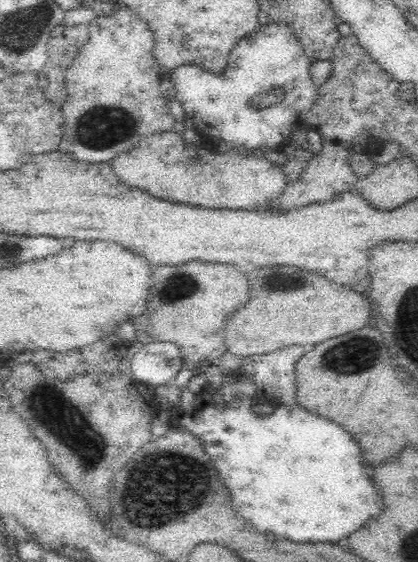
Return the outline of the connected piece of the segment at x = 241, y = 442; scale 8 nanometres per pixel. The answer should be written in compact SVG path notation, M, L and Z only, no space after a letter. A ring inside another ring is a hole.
M229 377L226 378L226 382L219 391L211 393L209 389L208 387L207 390L194 394L193 405L191 406L192 410L181 414L172 414L172 420L176 420L180 427L189 430L199 442L201 442L204 450L206 450L206 454L210 456L214 468L218 470L220 480L224 482L224 486L226 486L228 492L230 492L230 500L232 500L234 510L236 510L242 518L246 518L256 530L260 530L260 532L264 532L264 534L274 534L274 536L278 536L278 538L295 543L336 542L336 540L340 540L340 538L346 538L350 532L358 530L364 522L368 522L370 518L374 518L374 516L380 514L380 496L378 496L376 488L374 488L372 482L370 482L370 474L364 472L366 468L364 468L362 458L360 458L360 448L358 448L358 444L354 442L354 438L352 438L346 430L342 430L338 424L334 424L334 422L330 422L330 420L326 420L326 418L320 418L320 416L316 416L316 414L308 414L308 412L306 412L304 408L300 408L300 406L292 406L292 408L290 408L290 406L282 406L282 404L276 406L276 410L274 410L270 416L266 416L266 418L264 418L264 416L257 416L252 410L252 406L254 405L252 403L254 401L253 396L254 392L257 390L253 377L244 378L244 380L240 380L240 382Z

